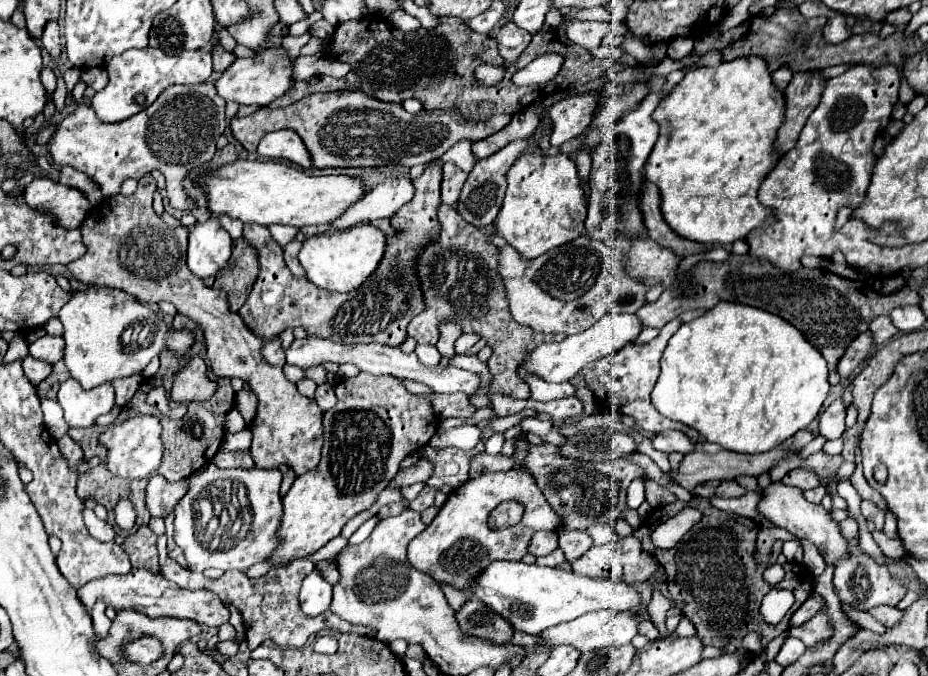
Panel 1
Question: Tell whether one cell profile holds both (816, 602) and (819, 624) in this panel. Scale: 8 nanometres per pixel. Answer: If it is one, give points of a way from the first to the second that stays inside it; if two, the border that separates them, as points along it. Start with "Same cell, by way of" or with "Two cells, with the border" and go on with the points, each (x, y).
Two cells, with the border (789, 628), (799, 627), (800, 625), (803, 625), (805, 622), (808, 622), (814, 615), (816, 615), (816, 613), (819, 613), (819, 610), (825, 604)

